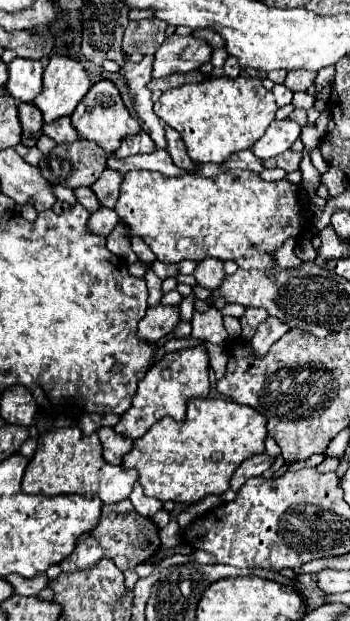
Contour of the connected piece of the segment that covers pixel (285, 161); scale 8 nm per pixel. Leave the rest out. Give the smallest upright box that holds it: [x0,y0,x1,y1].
[263,150,301,172]

